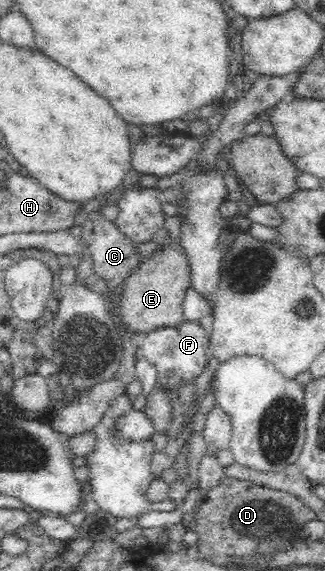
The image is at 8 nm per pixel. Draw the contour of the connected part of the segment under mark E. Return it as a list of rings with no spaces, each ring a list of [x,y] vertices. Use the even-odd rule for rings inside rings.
[[[166,243],[159,246],[126,278],[118,314],[124,324],[128,324],[141,335],[156,328],[176,327],[184,323],[183,301],[186,291],[191,288],[192,274],[187,252],[181,245]]]

